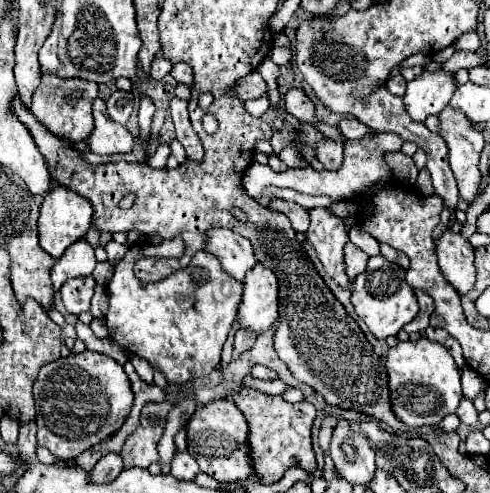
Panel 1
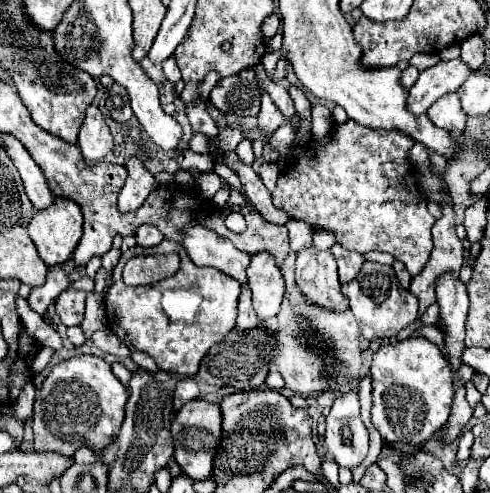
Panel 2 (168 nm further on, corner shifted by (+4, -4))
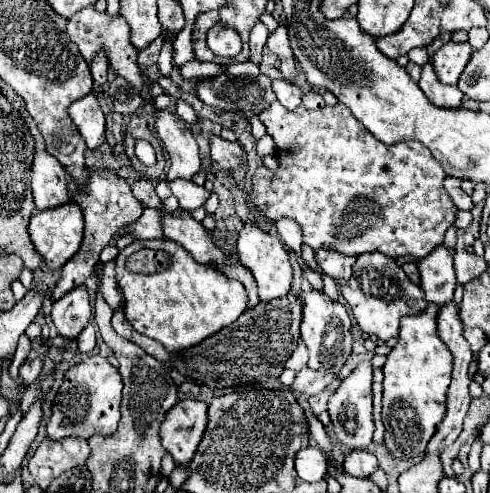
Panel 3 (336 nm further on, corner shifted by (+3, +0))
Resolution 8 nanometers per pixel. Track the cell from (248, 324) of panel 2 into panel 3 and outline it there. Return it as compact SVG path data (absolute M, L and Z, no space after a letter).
M236 253L228 255L226 265L222 267L222 271L224 271L224 275L228 275L230 279L238 279L238 281L246 287L246 291L248 291L248 307L254 307L254 305L260 301L260 299L258 299L258 291L256 291L256 281L254 281L252 273L238 261L238 255L236 255Z

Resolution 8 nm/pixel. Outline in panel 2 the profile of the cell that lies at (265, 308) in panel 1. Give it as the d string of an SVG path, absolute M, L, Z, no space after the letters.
M267 251L251 255L251 263L247 267L249 289L253 293L253 309L261 321L275 317L279 313L279 305L285 293L285 281L281 271L277 269L273 257Z

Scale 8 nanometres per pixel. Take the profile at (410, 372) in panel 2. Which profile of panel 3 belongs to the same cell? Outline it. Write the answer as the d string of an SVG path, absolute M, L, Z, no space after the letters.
M428 305L422 315L404 317L398 343L384 365L384 447L394 459L420 457L432 439L436 425L444 419L444 399L450 383L452 357L436 331L440 307Z

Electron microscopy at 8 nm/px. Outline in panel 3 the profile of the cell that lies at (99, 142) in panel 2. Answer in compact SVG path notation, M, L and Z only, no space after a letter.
M92 93L74 101L68 107L68 115L86 139L88 149L96 149L104 143L104 113L100 109L98 99Z

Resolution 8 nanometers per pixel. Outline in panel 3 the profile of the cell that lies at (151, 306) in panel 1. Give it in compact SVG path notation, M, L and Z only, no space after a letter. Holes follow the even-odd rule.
M170 239L154 241L134 241L124 247L116 257L116 279L124 293L124 315L128 323L142 335L160 341L170 351L182 351L214 335L228 323L234 323L248 307L248 295L240 281L228 279L220 269L202 265L192 259L192 255ZM144 247L160 249L170 255L170 263L162 273L140 275L130 273L124 261ZM122 265L122 271L120 271Z

